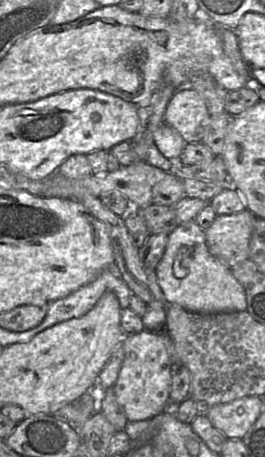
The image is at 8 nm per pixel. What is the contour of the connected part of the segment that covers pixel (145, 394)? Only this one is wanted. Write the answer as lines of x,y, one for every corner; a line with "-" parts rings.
143,330
125,335
121,346
124,359
118,379
112,387
116,400
129,422
150,420
164,412
170,403
170,356
166,342
162,334

